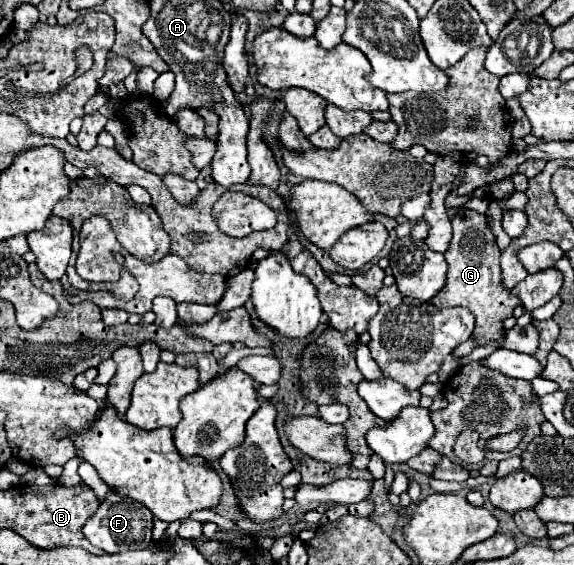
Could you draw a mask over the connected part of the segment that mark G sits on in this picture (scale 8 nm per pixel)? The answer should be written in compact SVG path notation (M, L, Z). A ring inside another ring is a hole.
M463 210L453 220L453 240L449 250L445 252L445 260L449 266L449 274L445 278L445 286L441 294L431 300L433 306L465 306L469 308L477 322L475 322L475 344L487 346L497 342L503 336L503 320L513 314L515 306L521 306L519 298L513 296L507 288L501 286L501 268L499 268L499 248L495 244L495 236L487 226L485 214Z

